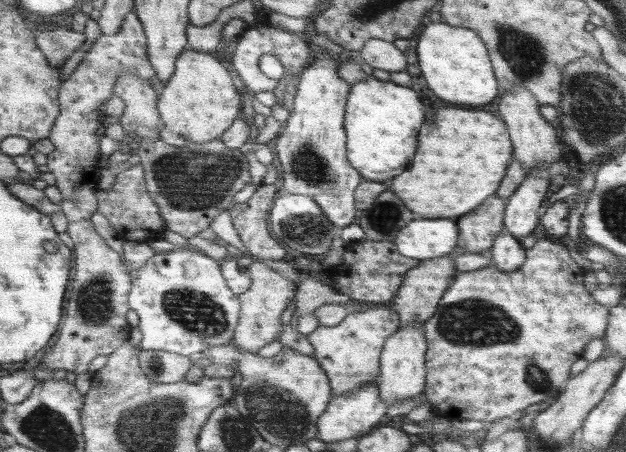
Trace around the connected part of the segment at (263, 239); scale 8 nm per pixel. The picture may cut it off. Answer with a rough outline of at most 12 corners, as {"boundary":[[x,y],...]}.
{"boundary":[[275,183],[229,210],[254,261],[285,257],[269,235]]}

